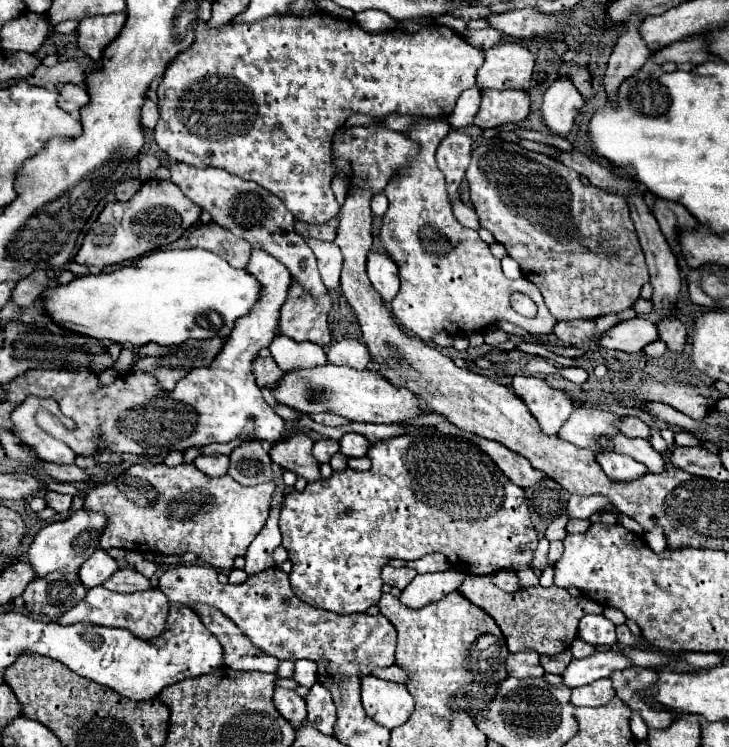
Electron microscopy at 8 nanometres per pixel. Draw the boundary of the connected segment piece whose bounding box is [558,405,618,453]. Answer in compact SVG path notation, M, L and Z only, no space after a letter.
M576 405L558 435L564 441L570 441L582 449L592 449L592 453L600 453L602 449L596 447L596 439L616 433L614 419L618 419L618 415L610 411L586 409L584 405Z

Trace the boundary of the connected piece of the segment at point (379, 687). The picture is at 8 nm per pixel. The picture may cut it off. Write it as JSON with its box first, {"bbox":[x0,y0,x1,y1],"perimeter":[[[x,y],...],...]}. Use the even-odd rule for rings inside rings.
{"bbox":[361,677,414,729],"perimeter":[[[376,677],[362,679],[361,701],[366,713],[388,729],[404,725],[414,711],[414,697],[406,685],[380,681]]]}

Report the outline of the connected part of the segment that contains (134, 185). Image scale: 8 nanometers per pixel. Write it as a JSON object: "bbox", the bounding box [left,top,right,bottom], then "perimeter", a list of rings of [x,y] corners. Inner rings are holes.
{"bbox":[116,179,142,201],"perimeter":[[[128,179],[128,181],[122,181],[118,187],[116,187],[116,199],[120,201],[130,201],[132,195],[142,187],[142,179]]]}

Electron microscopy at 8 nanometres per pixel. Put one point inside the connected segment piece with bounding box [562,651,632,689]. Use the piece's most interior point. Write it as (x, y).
(580, 672)

